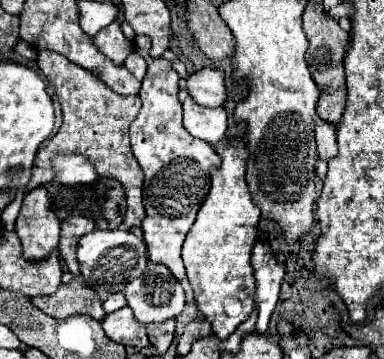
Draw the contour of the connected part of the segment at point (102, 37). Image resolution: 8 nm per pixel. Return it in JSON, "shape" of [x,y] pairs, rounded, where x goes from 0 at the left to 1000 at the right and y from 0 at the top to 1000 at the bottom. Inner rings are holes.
{"shape":[[[307,53],[297,58],[297,75],[276,75],[245,103],[250,131],[297,175],[323,175],[323,164],[344,148],[344,120],[323,103]]]}

